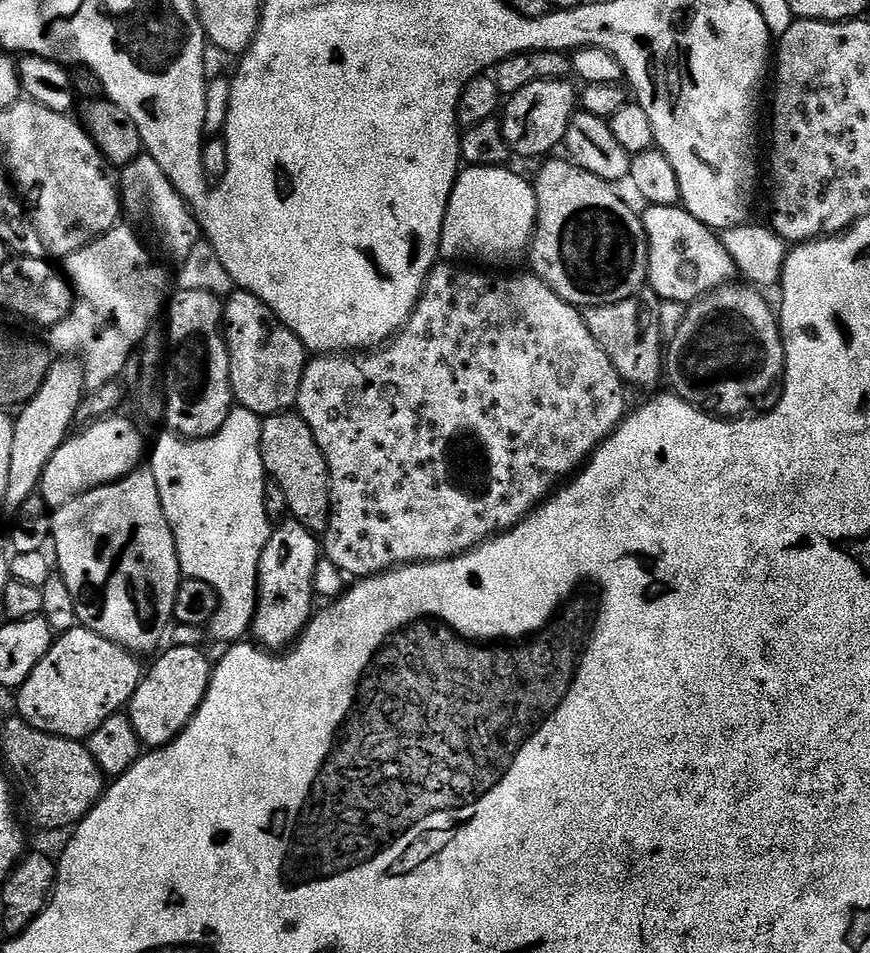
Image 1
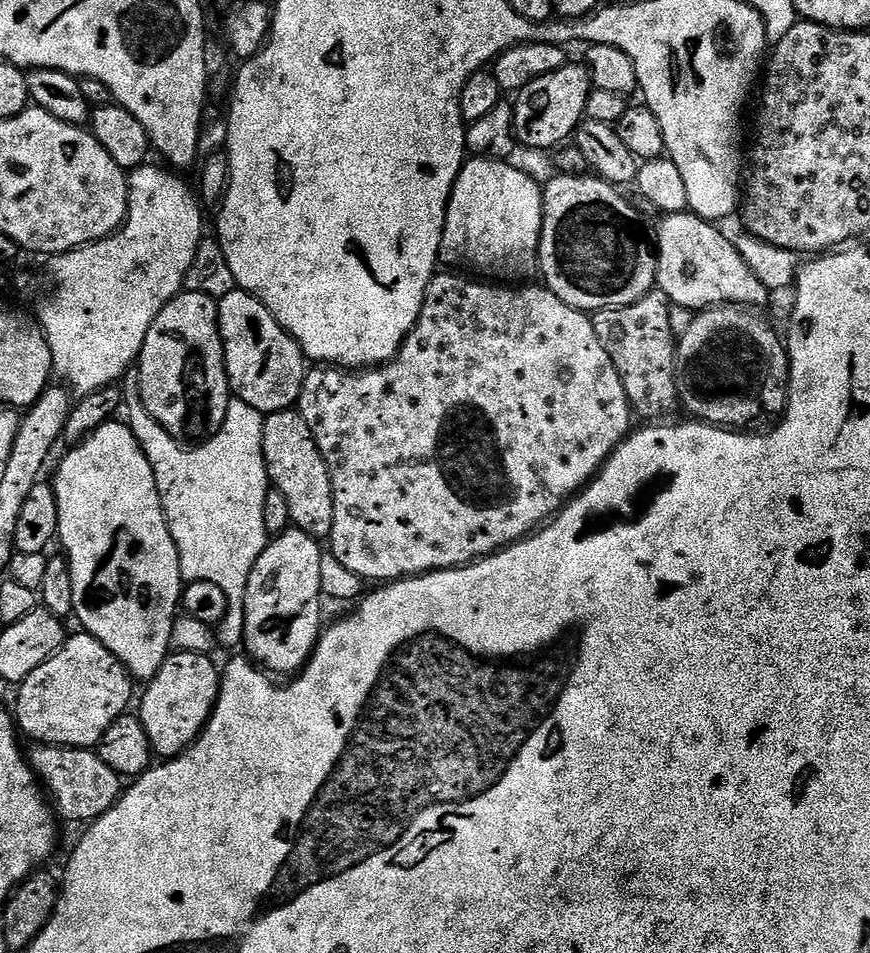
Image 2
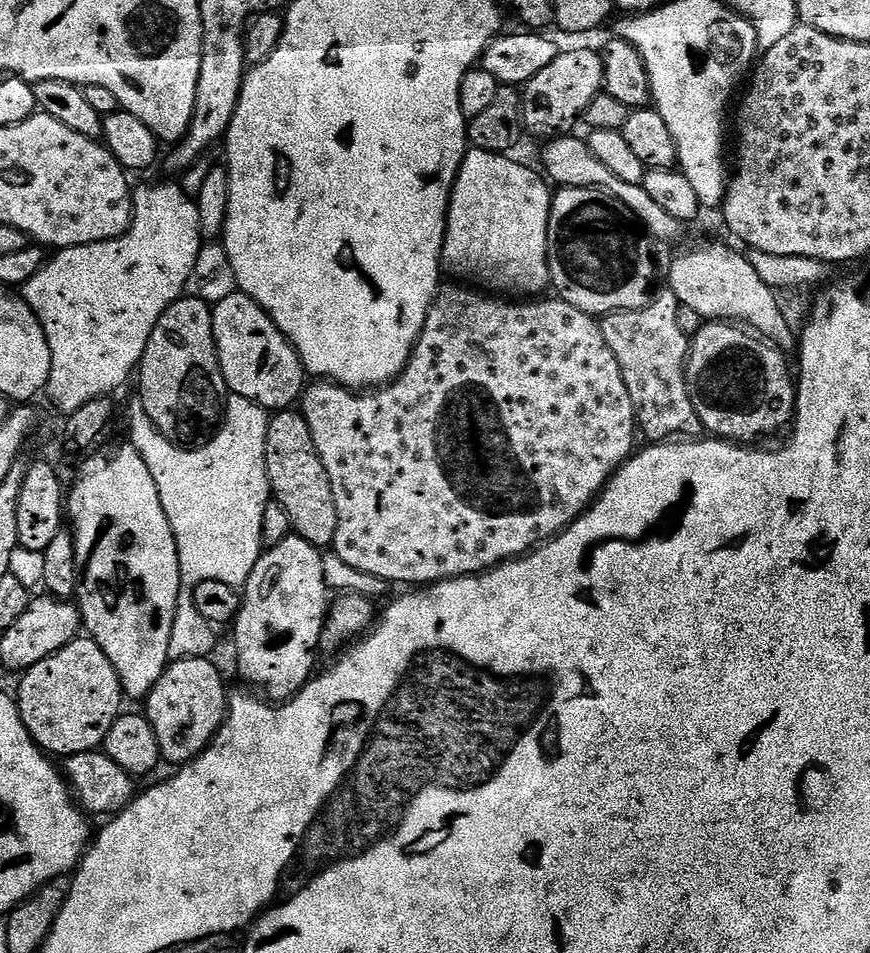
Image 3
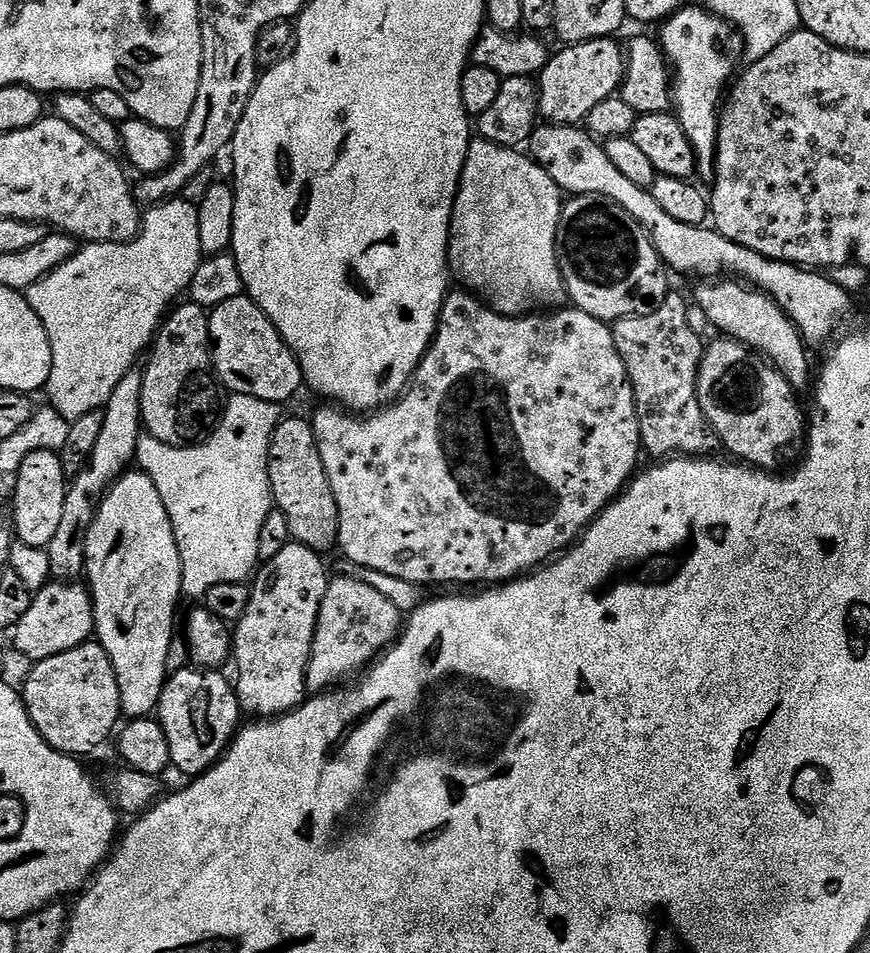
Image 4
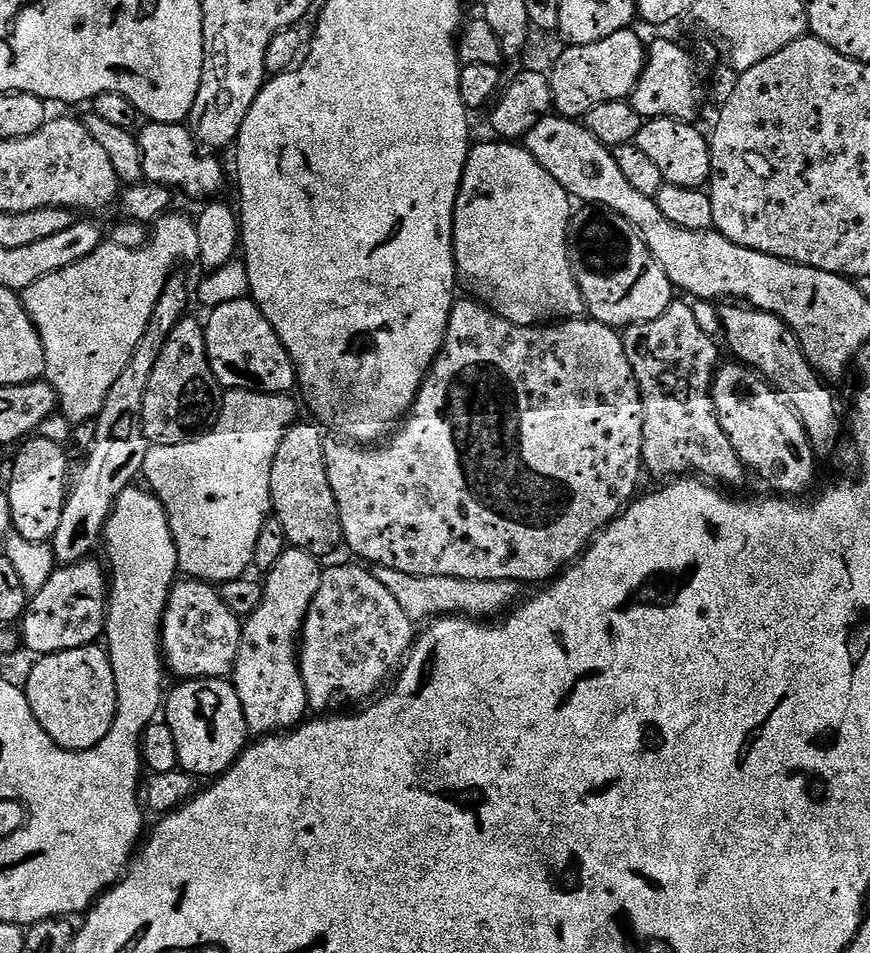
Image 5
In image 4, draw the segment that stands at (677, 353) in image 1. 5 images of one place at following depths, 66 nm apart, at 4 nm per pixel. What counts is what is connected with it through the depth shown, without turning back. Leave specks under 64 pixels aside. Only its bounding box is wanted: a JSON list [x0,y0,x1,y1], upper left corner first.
[696,338,806,470]

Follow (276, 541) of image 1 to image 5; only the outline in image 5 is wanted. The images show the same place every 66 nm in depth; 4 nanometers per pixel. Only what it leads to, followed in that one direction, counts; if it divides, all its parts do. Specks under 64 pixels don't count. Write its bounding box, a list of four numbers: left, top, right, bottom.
[230,546,322,738]

